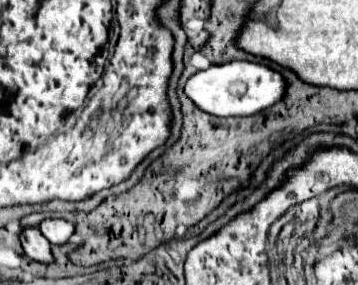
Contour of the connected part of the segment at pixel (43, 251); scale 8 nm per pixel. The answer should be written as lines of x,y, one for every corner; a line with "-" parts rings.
25,229
21,235
21,245
25,249
25,255
31,257
33,261
39,261
39,263
53,263
55,257
51,253
51,243
39,233
39,229

